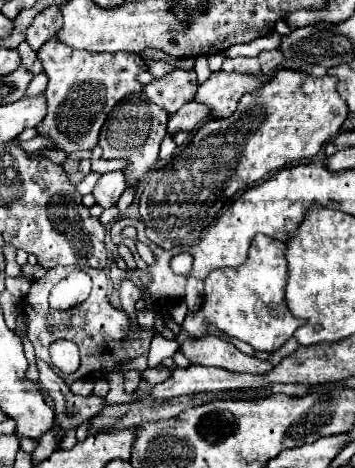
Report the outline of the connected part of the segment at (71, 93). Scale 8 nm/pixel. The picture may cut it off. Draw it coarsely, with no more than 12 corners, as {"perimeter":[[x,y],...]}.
{"perimeter":[[37,51],[47,85],[39,135],[91,151],[119,99],[143,91],[135,53]]}

